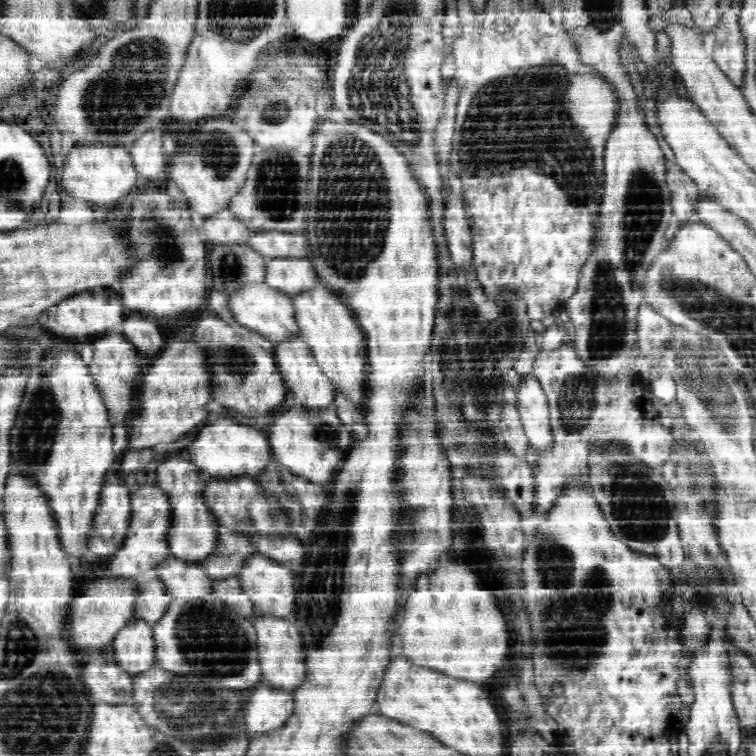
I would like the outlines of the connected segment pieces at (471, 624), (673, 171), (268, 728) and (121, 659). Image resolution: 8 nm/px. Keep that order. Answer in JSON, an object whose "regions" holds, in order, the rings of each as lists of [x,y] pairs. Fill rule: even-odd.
{"regions":[[[[462,566],[438,568],[438,572],[430,576],[430,580],[420,580],[417,591],[410,596],[409,603],[406,604],[400,630],[399,653],[414,665],[438,670],[455,679],[482,682],[486,685],[490,678],[494,678],[506,666],[510,658],[512,636],[508,626],[512,626],[511,616],[502,612],[492,590],[482,588],[476,582],[474,572]]],[[[674,165],[668,168],[668,182],[671,190],[671,203],[673,214],[683,223],[696,219],[697,204],[704,197],[696,182],[688,176],[679,166]]],[[[262,686],[250,698],[246,724],[254,734],[282,732],[293,716],[294,707],[294,694],[290,691]]],[[[134,619],[113,640],[116,660],[126,672],[146,672],[156,664],[156,636],[153,628],[152,624],[144,620]]]]}

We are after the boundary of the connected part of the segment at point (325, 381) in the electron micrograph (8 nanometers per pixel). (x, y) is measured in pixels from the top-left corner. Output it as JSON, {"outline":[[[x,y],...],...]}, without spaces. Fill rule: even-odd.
{"outline":[[[300,336],[298,340],[278,343],[277,345],[277,365],[284,375],[285,385],[292,390],[295,400],[302,408],[312,408],[312,411],[319,413],[328,410],[330,406],[336,404],[338,392],[334,390],[335,386],[325,372],[322,370],[316,357],[311,351],[310,345]]]}

